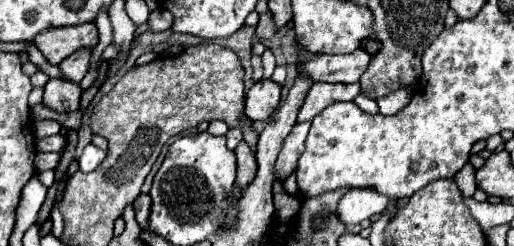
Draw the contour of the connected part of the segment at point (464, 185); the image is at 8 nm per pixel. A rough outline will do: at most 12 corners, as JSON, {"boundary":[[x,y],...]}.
{"boundary":[[465,164],[453,180],[463,196],[477,190],[475,168]]}

